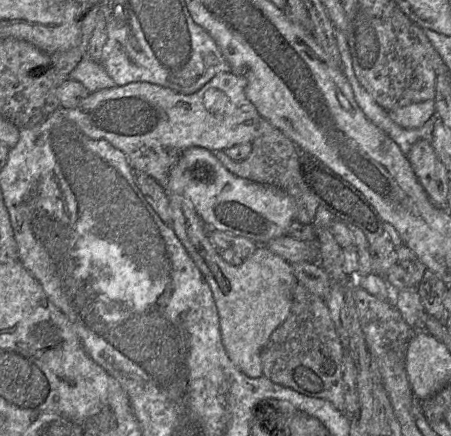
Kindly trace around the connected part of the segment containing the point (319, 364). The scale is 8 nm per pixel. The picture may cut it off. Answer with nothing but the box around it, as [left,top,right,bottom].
[261,283,346,413]

